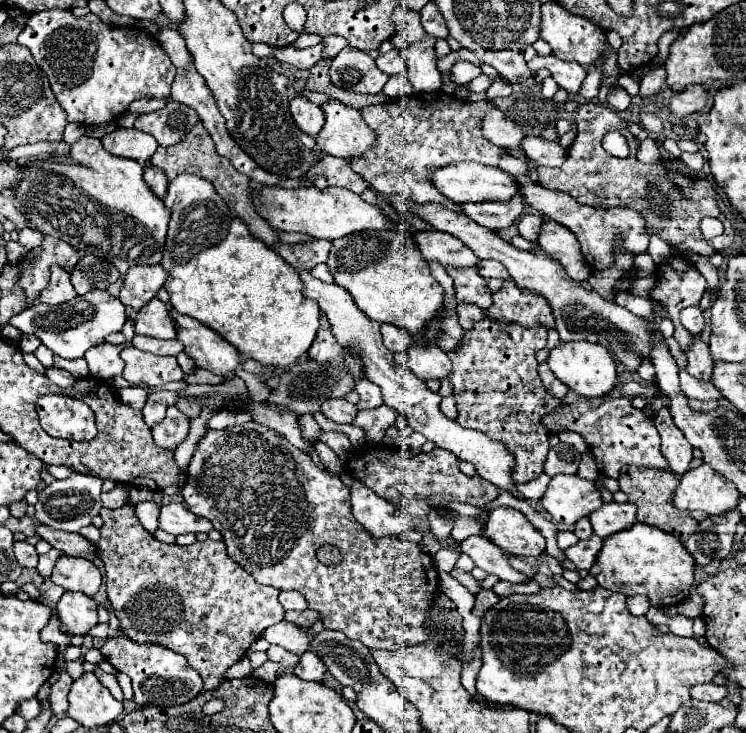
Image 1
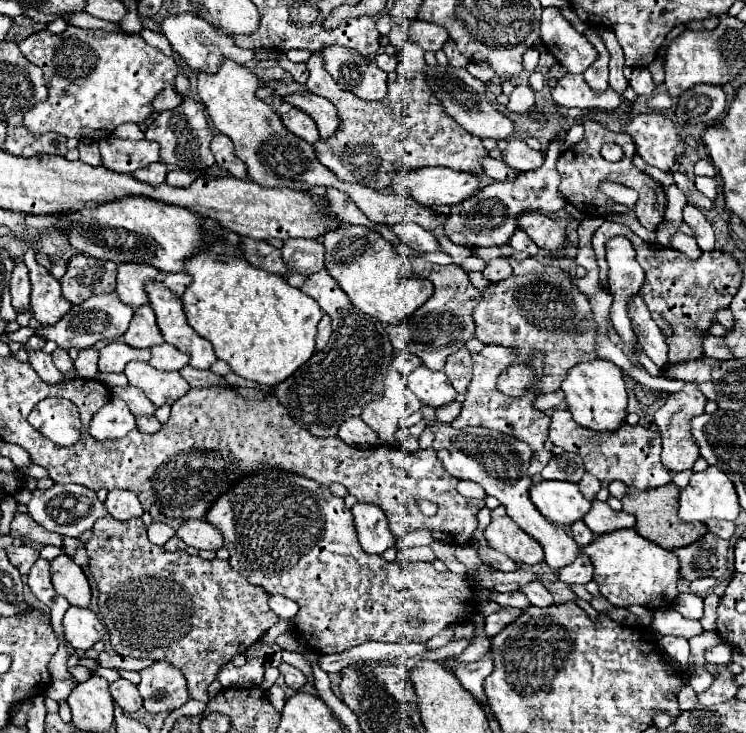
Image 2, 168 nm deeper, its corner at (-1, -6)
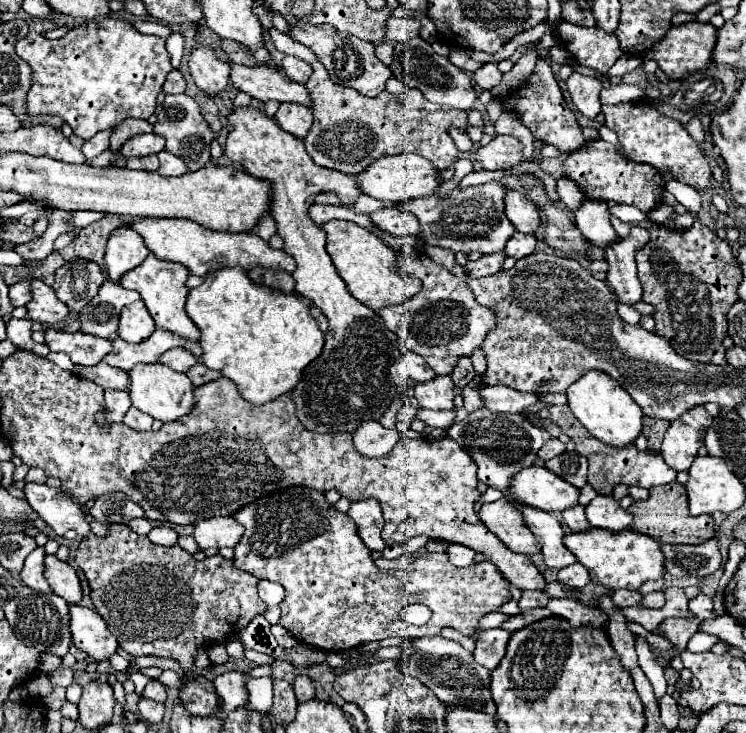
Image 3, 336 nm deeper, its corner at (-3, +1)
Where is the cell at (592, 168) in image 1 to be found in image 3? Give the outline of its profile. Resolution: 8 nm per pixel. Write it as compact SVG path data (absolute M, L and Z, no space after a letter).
M605 140L587 142L583 148L571 152L563 162L563 168L565 168L565 176L575 180L587 198L633 204L639 210L649 212L651 208L655 208L655 204L659 204L663 196L663 180L655 168L647 164L635 164L631 160L623 160L623 156L615 152L613 144L607 144Z

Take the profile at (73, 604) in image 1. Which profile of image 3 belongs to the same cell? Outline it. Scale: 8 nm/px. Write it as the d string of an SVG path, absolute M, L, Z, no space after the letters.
M71 606L71 632L73 644L97 662L109 662L119 648L117 638L95 610Z

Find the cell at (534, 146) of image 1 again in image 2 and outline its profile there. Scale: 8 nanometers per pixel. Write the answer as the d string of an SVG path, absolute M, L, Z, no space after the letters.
M513 139L507 143L507 147L503 149L505 161L511 169L515 171L533 171L539 169L543 165L543 153L531 149L525 141L521 139Z

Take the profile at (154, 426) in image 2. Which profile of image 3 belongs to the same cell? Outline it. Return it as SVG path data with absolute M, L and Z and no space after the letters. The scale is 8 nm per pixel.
M129 408L125 418L123 418L123 424L133 428L133 430L143 430L145 432L145 430L151 430L153 420L145 412L139 412L137 408Z

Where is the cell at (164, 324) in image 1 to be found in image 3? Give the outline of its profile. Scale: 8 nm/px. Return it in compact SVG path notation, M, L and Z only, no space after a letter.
M137 300L135 304L129 304L121 310L119 328L117 328L119 338L123 338L131 344L139 344L139 342L147 340L147 336L151 336L153 330L155 330L155 322L141 300Z

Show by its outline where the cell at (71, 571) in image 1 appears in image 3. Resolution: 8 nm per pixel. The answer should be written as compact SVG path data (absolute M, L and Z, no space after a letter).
M53 554L45 556L45 578L51 590L65 598L69 604L77 604L81 600L81 584L77 570L67 562L57 560Z

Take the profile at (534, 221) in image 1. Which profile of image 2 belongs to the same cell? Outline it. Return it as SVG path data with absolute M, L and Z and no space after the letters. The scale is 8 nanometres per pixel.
M517 229L517 231L513 233L509 245L511 245L513 249L517 249L517 251L525 251L527 255L537 255L537 251L539 251L539 247L535 245L535 241L533 241L523 229Z

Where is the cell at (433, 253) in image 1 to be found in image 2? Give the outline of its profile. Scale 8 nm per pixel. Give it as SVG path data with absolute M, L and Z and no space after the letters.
M401 223L401 225L395 225L393 229L401 237L403 243L407 243L413 249L417 249L419 253L441 251L441 245L439 245L437 237L431 231L425 231L423 227L419 227L415 223Z

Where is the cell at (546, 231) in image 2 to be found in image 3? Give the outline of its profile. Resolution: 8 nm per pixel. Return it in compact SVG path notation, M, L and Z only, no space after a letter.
M511 188L505 194L505 216L519 232L525 234L533 234L541 226L541 216L535 204L531 204L531 200L527 200L525 194Z

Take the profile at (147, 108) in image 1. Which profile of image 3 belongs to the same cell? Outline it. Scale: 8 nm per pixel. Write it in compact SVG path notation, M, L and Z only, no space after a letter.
M173 70L173 72L167 74L167 80L163 84L163 92L165 94L181 94L181 92L185 92L185 80L183 80L179 70Z

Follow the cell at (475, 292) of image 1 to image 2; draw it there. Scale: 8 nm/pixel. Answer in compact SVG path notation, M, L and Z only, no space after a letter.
M404 257L399 275L405 279L407 277L425 277L435 285L435 293L433 293L433 299L429 299L429 303L419 307L417 313L413 313L409 319L405 319L405 323L387 327L393 347L415 353L423 361L423 365L429 369L435 369L435 371L443 369L445 359L451 353L459 351L463 347L463 343L475 335L473 309L481 303L483 295L479 289L475 289L471 285L467 271L463 271L459 265L433 265L422 257Z

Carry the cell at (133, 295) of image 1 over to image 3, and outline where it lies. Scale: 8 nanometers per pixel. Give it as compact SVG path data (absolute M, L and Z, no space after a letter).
M119 226L111 232L107 240L107 252L105 252L105 264L107 272L113 282L123 276L123 272L139 266L149 254L149 248L145 246L143 238L129 226Z

